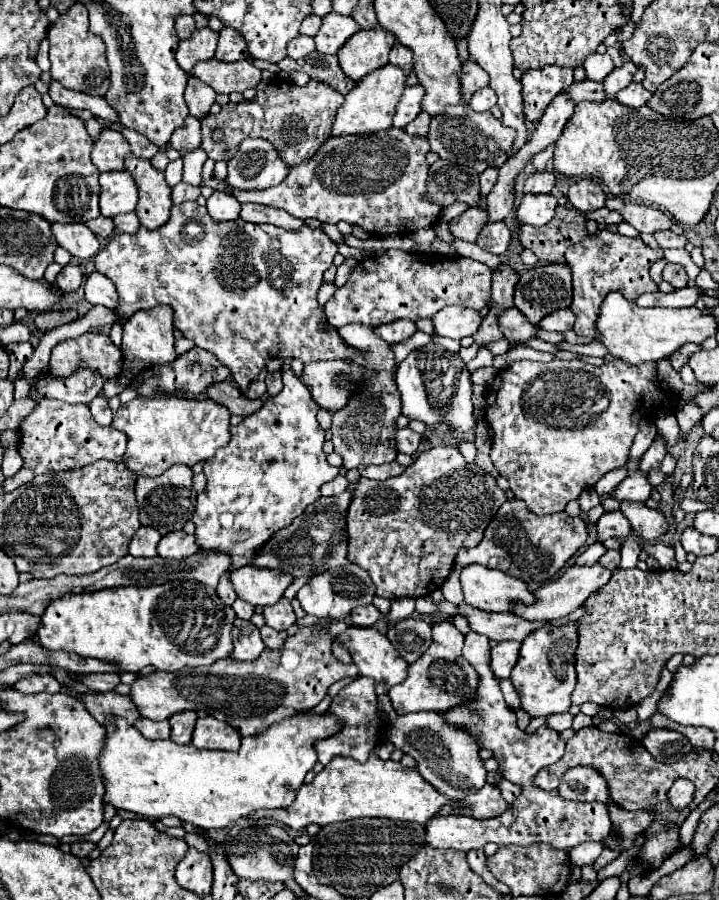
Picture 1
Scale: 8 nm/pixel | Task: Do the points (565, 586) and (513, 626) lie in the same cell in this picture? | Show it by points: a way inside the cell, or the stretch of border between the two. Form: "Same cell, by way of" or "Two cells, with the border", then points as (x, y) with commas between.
Two cells, with the border (513, 612), (514, 615), (527, 620), (555, 621), (573, 613), (583, 605)

